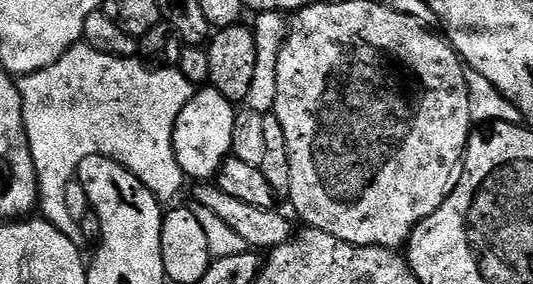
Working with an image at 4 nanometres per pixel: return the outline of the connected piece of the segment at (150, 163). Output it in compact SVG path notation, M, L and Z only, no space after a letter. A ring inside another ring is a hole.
M85 42L74 44L53 66L37 70L18 81L23 99L25 134L33 154L33 170L37 170L39 187L38 211L42 219L59 224L64 215L62 200L67 185L76 179L81 162L90 156L104 156L129 170L160 202L171 200L185 183L185 175L177 164L173 150L175 117L197 91L196 85L175 66L146 68L139 58L114 56L93 50Z

